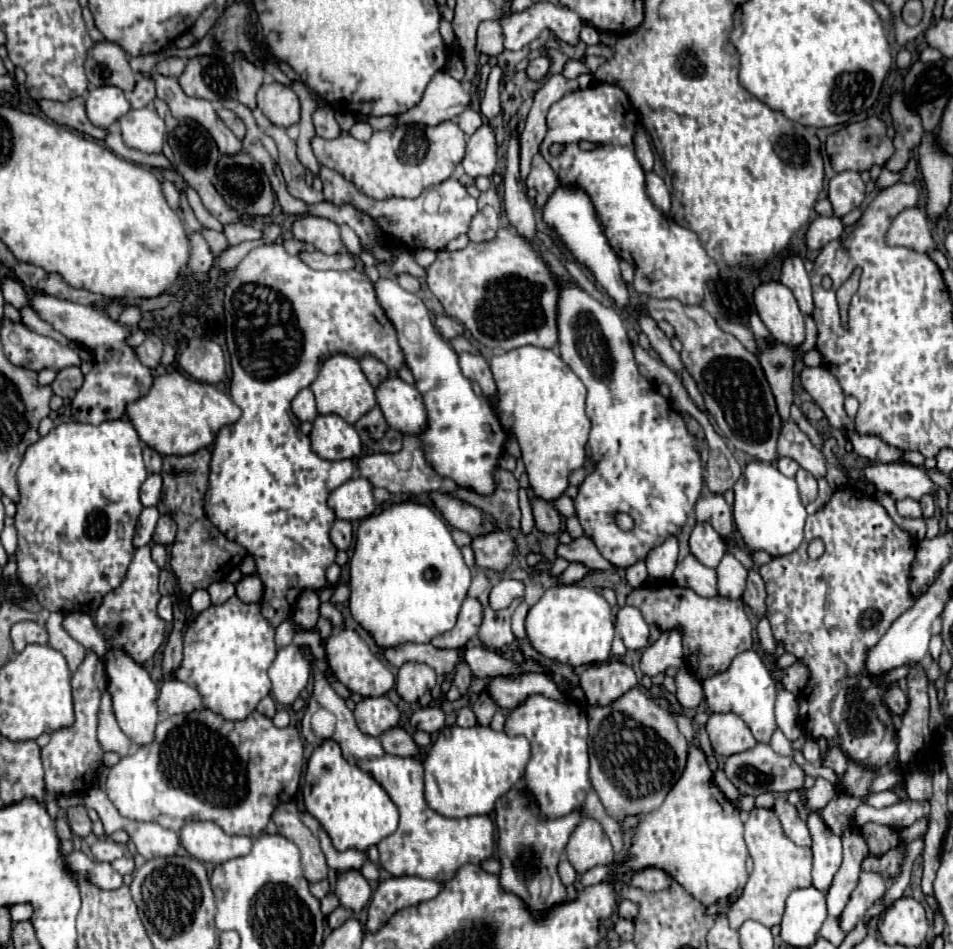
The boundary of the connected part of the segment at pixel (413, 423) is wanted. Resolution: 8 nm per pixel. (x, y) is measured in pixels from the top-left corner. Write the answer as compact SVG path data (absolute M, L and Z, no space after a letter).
M397 376L387 378L377 388L377 404L391 428L401 434L421 436L429 424L423 396L419 390Z

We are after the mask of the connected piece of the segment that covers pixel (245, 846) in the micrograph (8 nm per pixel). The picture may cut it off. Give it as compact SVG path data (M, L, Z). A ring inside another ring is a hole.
M191 822L181 828L181 846L199 862L221 864L251 852L251 838L229 836L213 822Z

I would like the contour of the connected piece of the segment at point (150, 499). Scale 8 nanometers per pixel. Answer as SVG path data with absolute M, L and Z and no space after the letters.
M149 474L141 486L141 502L143 506L157 506L161 496L161 476Z

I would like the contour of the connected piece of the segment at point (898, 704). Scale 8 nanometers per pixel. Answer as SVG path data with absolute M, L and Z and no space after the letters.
M891 684L891 686L887 688L887 692L885 692L883 698L885 698L887 708L901 718L903 712L907 710L907 694L905 694L897 684Z

